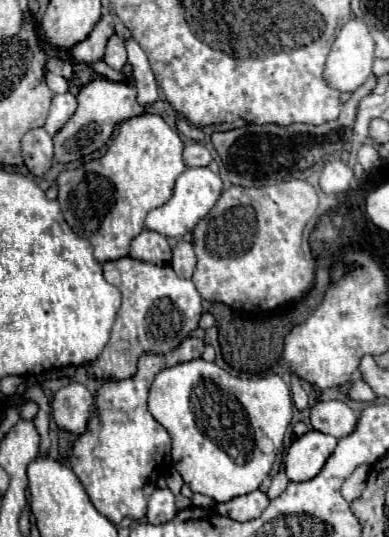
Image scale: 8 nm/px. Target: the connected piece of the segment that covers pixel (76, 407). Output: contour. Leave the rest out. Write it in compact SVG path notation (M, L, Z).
M73 382L55 394L51 408L61 430L83 434L91 416L95 414L95 400L83 384Z

